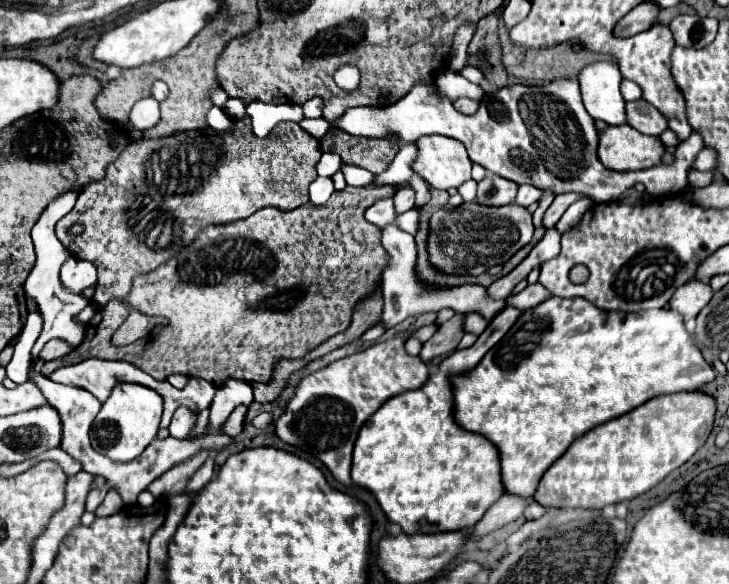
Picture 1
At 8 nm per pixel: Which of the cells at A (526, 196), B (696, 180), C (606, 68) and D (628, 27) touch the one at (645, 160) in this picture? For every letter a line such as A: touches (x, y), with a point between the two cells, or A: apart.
A: apart
B: apart
C: touches (617, 125)
D: apart

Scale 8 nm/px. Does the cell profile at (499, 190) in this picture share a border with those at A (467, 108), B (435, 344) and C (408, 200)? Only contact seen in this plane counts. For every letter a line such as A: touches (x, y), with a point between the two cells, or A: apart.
A: apart
B: apart
C: apart

